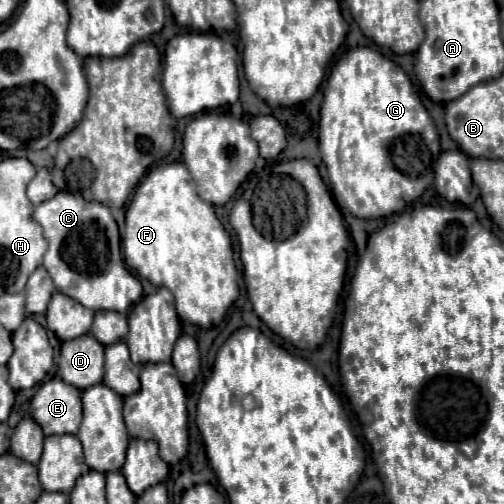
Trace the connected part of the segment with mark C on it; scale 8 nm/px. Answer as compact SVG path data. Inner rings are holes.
M58 192L50 202L36 206L32 218L42 226L48 242L42 264L62 294L82 302L90 310L114 312L128 312L134 302L142 298L140 280L122 260L118 226L108 206L100 202L86 202L80 194Z

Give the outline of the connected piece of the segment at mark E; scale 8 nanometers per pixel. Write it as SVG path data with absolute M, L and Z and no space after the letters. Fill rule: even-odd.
M52 378L34 394L30 412L46 436L76 434L82 422L80 390L62 382L62 378Z

